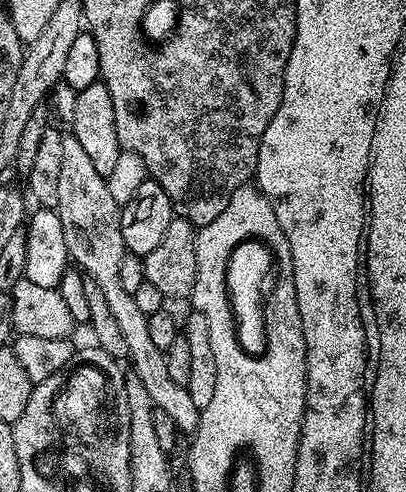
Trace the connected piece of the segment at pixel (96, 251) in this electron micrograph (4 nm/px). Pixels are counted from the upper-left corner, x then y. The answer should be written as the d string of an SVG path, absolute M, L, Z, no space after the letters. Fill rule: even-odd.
M73 132L63 133L64 160L60 172L58 204L56 211L63 225L64 242L73 265L81 270L85 277L96 280L104 297L108 300L108 308L112 316L116 316L120 333L124 335L126 358L134 365L133 377L139 378L148 391L155 410L166 410L172 416L172 424L183 435L193 435L198 429L200 411L192 404L192 396L184 386L176 384L172 376L168 376L168 360L166 351L156 348L152 335L148 333L148 315L140 312L133 294L124 292L120 285L120 260L128 253L124 244L124 236L120 236L120 220L122 211L112 200L112 192L108 192L106 178L96 172L92 159L84 153L80 140L76 140Z

